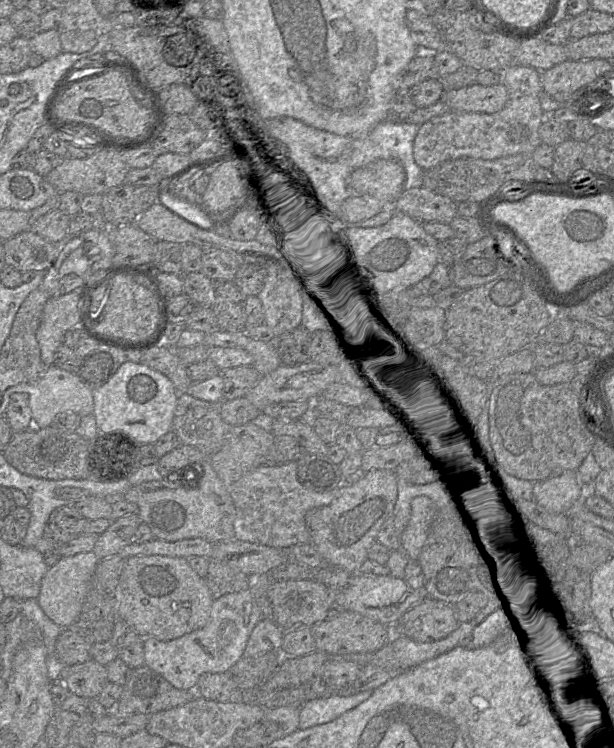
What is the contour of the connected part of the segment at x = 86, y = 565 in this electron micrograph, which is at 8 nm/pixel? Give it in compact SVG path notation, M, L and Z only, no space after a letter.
M93 551L61 557L43 577L37 601L46 616L62 629L77 621L99 562Z

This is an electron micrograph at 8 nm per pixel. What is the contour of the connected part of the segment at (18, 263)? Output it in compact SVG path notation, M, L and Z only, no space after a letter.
M28 229L3 242L6 265L21 273L48 271L58 257L58 246Z

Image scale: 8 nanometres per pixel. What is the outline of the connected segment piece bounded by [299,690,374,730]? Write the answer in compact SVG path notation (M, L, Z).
M366 690L350 696L328 694L307 701L300 708L299 729L307 729L335 720L369 699L374 690Z

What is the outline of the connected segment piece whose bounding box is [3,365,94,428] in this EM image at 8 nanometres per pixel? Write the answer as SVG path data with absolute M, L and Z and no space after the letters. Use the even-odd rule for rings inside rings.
M54 365L45 367L41 376L34 382L21 383L8 388L3 393L3 398L10 398L13 393L28 394L32 423L36 428L51 426L59 413L72 412L86 416L92 415L94 410L93 389L86 386L76 373L60 369Z

